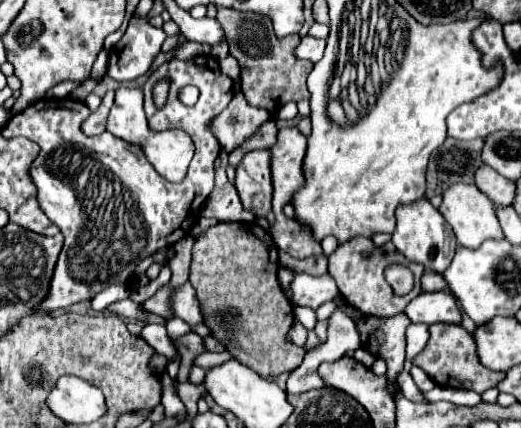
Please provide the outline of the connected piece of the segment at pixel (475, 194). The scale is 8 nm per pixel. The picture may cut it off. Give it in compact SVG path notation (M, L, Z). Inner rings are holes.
M454 183L442 193L442 205L438 211L444 215L444 219L452 225L454 235L458 239L458 245L462 247L478 247L484 239L502 239L502 229L500 223L494 215L494 203L476 187L468 183Z

